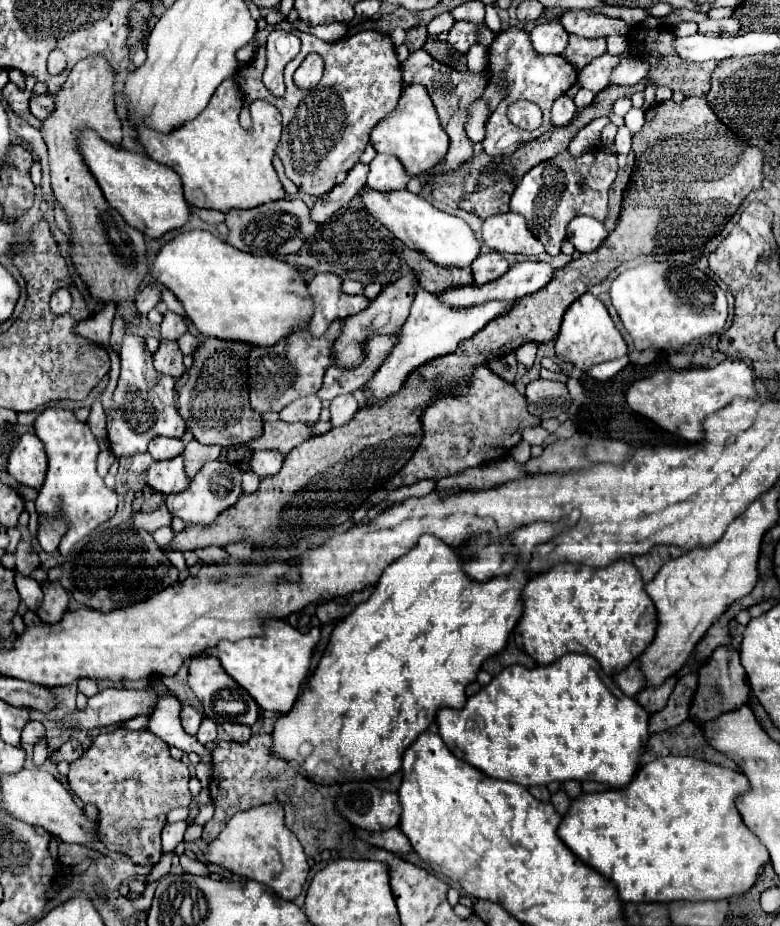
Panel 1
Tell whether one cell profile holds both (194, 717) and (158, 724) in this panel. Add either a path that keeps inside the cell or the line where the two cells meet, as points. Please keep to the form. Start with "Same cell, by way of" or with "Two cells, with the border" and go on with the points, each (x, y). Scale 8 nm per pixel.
Two cells, with the border (179, 700), (181, 704), (180, 720), (182, 726), (188, 734), (195, 736)

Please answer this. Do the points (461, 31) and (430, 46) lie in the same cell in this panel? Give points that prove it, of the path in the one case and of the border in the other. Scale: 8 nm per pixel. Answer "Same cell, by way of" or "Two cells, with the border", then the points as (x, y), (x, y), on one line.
Two cells, with the border (447, 41), (448, 44), (452, 46), (452, 48), (456, 49), (456, 52), (460, 52), (460, 54), (463, 54), (466, 57)

